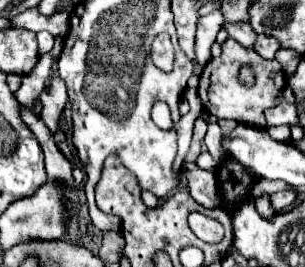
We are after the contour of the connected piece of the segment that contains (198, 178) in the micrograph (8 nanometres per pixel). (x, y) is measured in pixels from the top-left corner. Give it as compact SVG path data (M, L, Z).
M185 162L181 166L181 174L187 178L189 194L207 208L219 206L219 188L215 172L203 170L197 166L197 162Z

